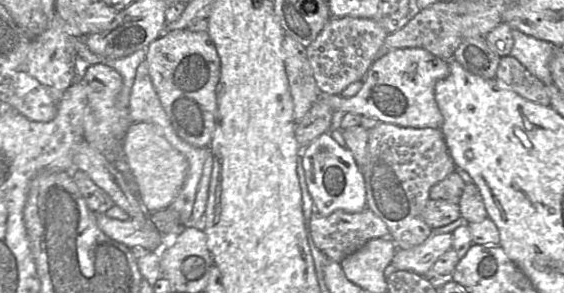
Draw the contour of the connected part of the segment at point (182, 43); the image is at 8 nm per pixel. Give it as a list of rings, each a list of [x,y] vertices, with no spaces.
[[[164,31],[146,48],[145,60],[158,98],[176,134],[194,147],[209,147],[215,129],[220,58],[207,31]]]

